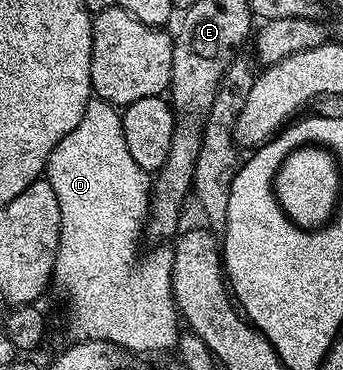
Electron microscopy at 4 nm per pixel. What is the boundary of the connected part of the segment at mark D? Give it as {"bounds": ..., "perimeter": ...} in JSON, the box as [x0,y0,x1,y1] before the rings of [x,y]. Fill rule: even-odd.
{"bounds":[45,97,181,352],"perimeter":[[[98,97],[87,102],[83,120],[53,149],[47,162],[45,177],[57,193],[57,205],[61,205],[61,237],[59,256],[55,259],[56,284],[63,286],[67,303],[71,306],[71,327],[76,336],[83,339],[106,339],[124,352],[167,351],[178,348],[181,334],[181,316],[175,307],[171,292],[172,252],[151,249],[139,263],[135,275],[135,250],[139,247],[139,235],[144,234],[147,207],[151,203],[151,184],[148,172],[133,161],[125,145],[123,117],[116,104]]]}

